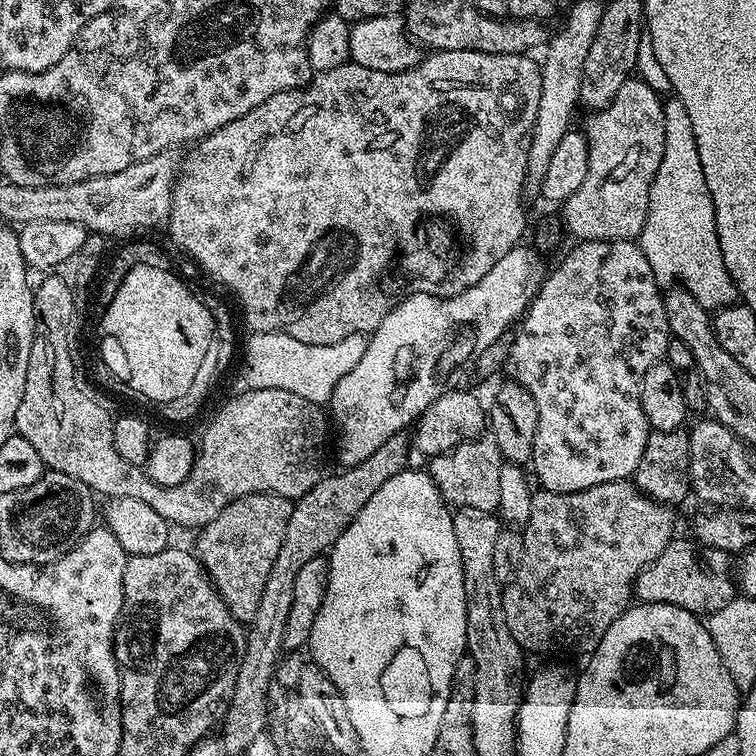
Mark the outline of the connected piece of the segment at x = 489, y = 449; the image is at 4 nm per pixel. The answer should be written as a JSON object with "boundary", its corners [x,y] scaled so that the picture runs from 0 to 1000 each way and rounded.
{"boundary":[[[636,574],[628,582],[611,585],[565,610],[563,623],[579,643],[587,665],[599,673],[626,672],[639,677],[660,673],[659,647],[668,607],[661,602],[656,581],[649,574]]]}

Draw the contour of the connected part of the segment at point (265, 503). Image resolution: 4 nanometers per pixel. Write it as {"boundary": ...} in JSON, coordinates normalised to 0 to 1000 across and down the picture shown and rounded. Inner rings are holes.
{"boundary":[[[361,651],[331,653],[304,664],[283,690],[263,700],[258,725],[262,739],[307,816],[324,828],[332,827],[341,808],[352,765],[378,709],[386,672],[388,663]]]}

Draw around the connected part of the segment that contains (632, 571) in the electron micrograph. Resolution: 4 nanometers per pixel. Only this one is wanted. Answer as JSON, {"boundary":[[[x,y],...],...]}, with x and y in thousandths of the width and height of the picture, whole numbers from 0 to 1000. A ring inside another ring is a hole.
{"boundary":[[[835,634],[796,638],[791,643],[780,643],[775,648],[763,651],[722,651],[705,649],[701,664],[701,685],[690,700],[693,710],[693,739],[683,751],[683,763],[664,778],[664,807],[669,812],[669,828],[675,839],[688,852],[689,858],[705,857],[709,862],[774,862],[782,865],[788,861],[791,849],[802,833],[807,833],[810,824],[832,803],[839,788],[839,769],[849,753],[857,751],[876,728],[881,728],[884,718],[892,713],[889,697],[894,688],[889,684],[890,673],[881,667],[872,667],[852,655]]]}

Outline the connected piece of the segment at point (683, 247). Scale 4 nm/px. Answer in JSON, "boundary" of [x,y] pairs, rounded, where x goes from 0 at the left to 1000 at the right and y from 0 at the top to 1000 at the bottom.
{"boundary":[[[893,130],[877,134],[878,197],[870,230],[857,258],[857,282],[849,299],[844,321],[869,376],[899,377],[905,385],[918,389],[927,405],[951,410],[976,397],[974,374],[955,347],[955,331],[950,320],[950,304],[944,294],[944,267],[939,251],[934,251],[934,230],[929,230],[929,214],[923,209],[923,188],[918,167],[907,151],[907,140]]]}

